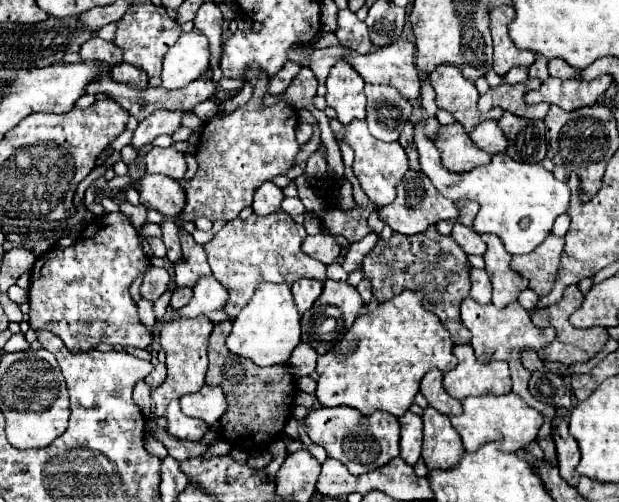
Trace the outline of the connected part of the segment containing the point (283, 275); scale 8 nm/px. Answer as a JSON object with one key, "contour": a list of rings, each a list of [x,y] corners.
{"contour":[[[282,210],[268,216],[252,214],[246,220],[234,218],[226,222],[226,226],[204,246],[204,250],[208,254],[208,264],[214,278],[228,290],[228,300],[222,308],[228,318],[236,318],[240,314],[242,306],[252,298],[260,278],[284,284],[294,284],[300,278],[316,278],[320,282],[326,280],[326,266],[310,256],[304,256],[300,250],[304,238],[304,226],[296,224],[292,216]]]}

